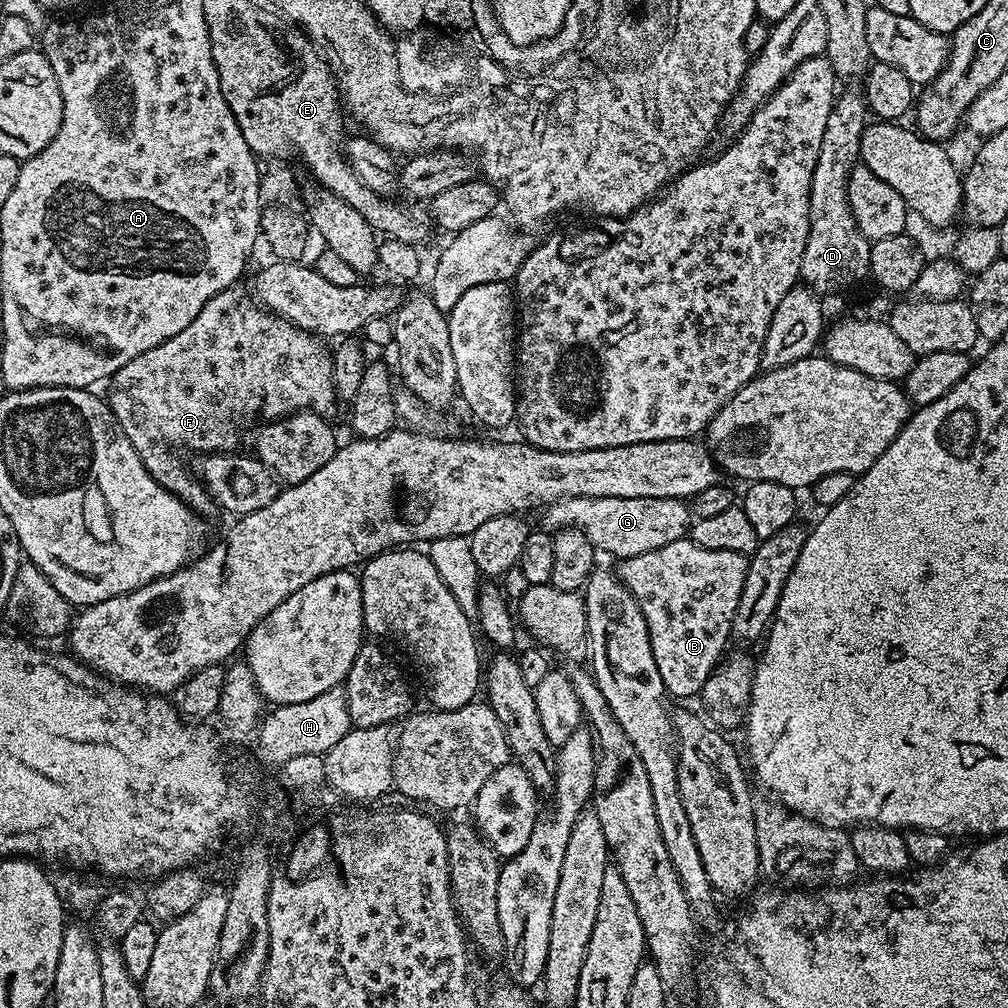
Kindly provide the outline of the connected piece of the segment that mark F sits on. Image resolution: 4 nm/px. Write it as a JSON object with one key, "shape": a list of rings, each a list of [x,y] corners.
{"shape":[[[233,286],[222,290],[218,294],[214,294],[214,298],[210,298],[210,302],[206,302],[206,306],[202,306],[202,310],[198,310],[198,318],[194,318],[194,322],[190,322],[190,326],[186,326],[186,330],[178,330],[178,334],[174,334],[174,338],[170,338],[166,342],[154,346],[154,350],[146,350],[146,354],[138,354],[138,358],[126,362],[126,366],[122,366],[122,370],[118,370],[110,377],[112,389],[109,390],[108,396],[106,395],[106,403],[112,409],[116,421],[122,426],[126,438],[130,438],[134,450],[138,450],[138,454],[142,458],[146,470],[167,492],[174,493],[183,504],[188,505],[197,514],[205,514],[204,512],[208,512],[211,508],[214,508],[214,501],[209,496],[208,489],[204,487],[203,483],[193,473],[192,477],[180,465],[180,460],[172,453],[172,448],[189,448],[192,452],[200,452],[199,454],[236,452],[240,444],[240,428],[246,427],[251,420],[257,419],[256,421],[259,421],[263,418],[265,421],[269,421],[291,416],[293,412],[303,412],[305,410],[316,412],[319,416],[327,417],[329,415],[328,412],[332,412],[338,407],[334,382],[332,381],[333,353],[330,351],[330,348],[324,345],[327,343],[312,332],[302,330],[298,326],[291,324],[288,320],[282,319],[281,316],[275,316],[268,309],[261,308],[259,304],[253,302],[251,299],[248,300],[244,300],[244,292],[240,289],[240,286]]]}

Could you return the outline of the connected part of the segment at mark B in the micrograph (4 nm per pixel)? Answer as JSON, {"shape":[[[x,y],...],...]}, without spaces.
{"shape":[[[690,538],[619,561],[620,581],[634,594],[646,618],[654,662],[669,697],[699,697],[704,683],[725,655],[748,561],[749,557],[730,550],[706,550]]]}

